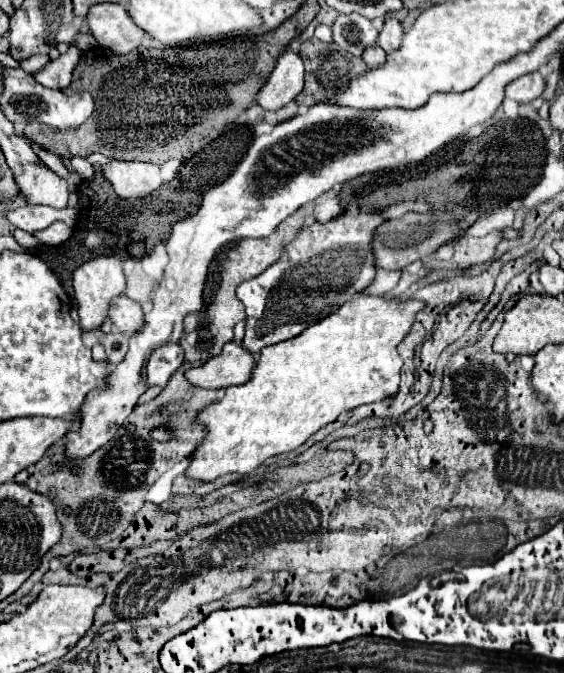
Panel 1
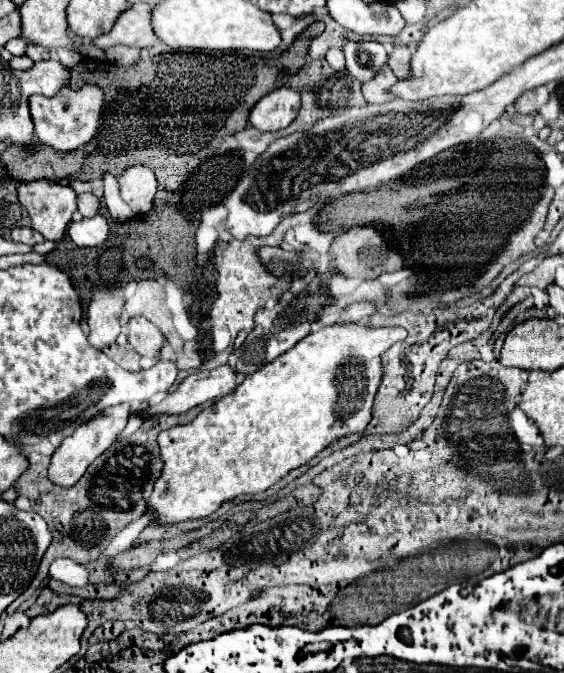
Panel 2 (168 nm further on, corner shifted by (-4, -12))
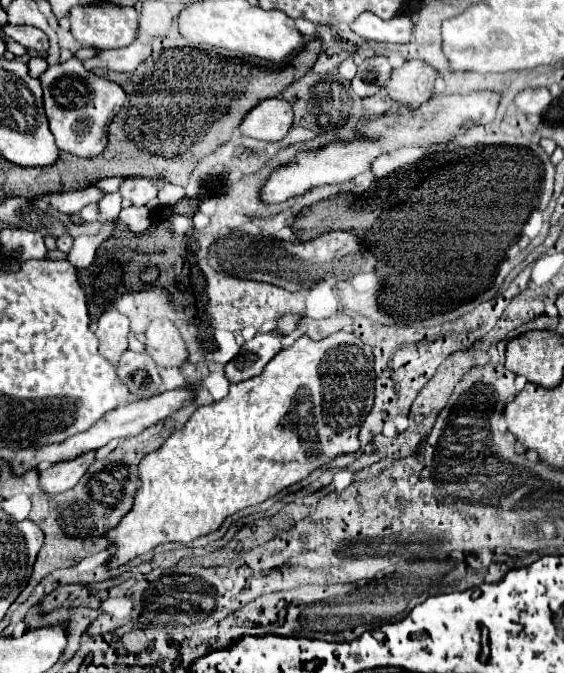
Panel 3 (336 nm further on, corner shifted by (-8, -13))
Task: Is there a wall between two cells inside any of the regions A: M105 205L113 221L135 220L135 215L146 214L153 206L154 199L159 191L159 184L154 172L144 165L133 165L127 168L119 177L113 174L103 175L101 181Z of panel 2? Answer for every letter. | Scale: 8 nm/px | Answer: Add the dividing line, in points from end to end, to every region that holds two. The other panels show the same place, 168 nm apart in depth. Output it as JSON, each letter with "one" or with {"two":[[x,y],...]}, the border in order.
{"A":{"two":[[117,177],[119,196],[135,214]]}}

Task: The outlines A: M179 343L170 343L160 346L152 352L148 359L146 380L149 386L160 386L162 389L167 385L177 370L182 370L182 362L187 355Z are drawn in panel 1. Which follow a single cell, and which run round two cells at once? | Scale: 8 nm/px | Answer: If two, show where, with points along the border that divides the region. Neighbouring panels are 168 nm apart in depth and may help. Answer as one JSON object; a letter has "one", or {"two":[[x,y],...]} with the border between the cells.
{"A":"one"}

